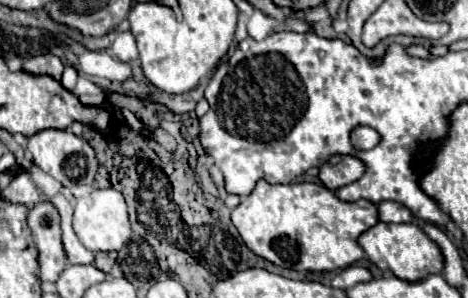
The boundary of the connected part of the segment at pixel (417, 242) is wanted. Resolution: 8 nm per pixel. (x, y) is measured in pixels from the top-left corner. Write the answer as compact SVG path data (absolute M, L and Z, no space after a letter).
M379 221L377 225L361 233L357 243L363 247L367 259L373 265L377 265L381 271L391 271L405 281L419 281L431 273L441 273L443 269L443 257L439 247L413 223L395 225Z

